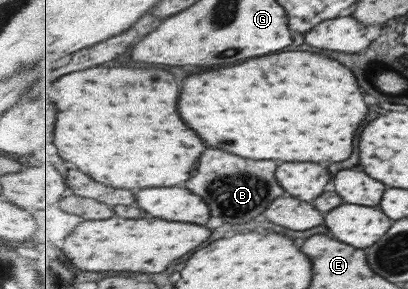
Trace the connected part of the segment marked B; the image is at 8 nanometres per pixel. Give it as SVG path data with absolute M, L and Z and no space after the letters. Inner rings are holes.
M207 149L207 153L203 153L203 161L199 163L197 175L187 181L187 187L211 205L213 217L223 217L229 223L233 223L233 219L235 223L249 223L267 211L277 197L285 195L285 189L275 177L281 163L283 161L253 161L223 149Z

